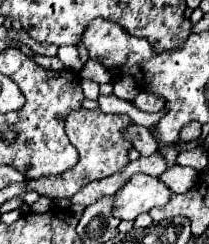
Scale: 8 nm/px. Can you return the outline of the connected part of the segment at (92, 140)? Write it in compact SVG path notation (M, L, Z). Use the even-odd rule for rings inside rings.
M77 109L75 113L69 113L65 119L65 133L79 151L79 163L61 175L31 179L27 183L27 191L37 191L39 195L45 195L49 199L63 199L63 197L73 197L83 185L87 185L91 181L117 173L119 169L123 169L127 165L127 161L129 161L127 155L129 155L129 149L133 147L123 137L123 131L129 125L133 125L133 121L127 115L107 115L101 109L95 109L95 111Z

